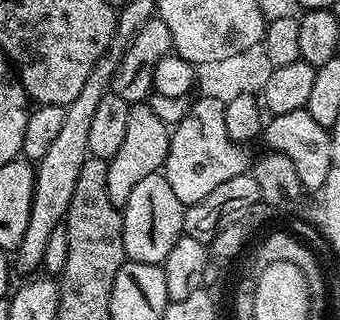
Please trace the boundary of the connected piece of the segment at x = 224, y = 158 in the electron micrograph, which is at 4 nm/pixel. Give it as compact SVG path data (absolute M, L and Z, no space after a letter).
M197 96L191 102L187 115L171 130L170 147L162 170L164 178L170 183L174 195L184 206L206 199L214 187L234 179L234 175L249 172L250 156L241 142L230 139L224 126L224 103L218 99Z

